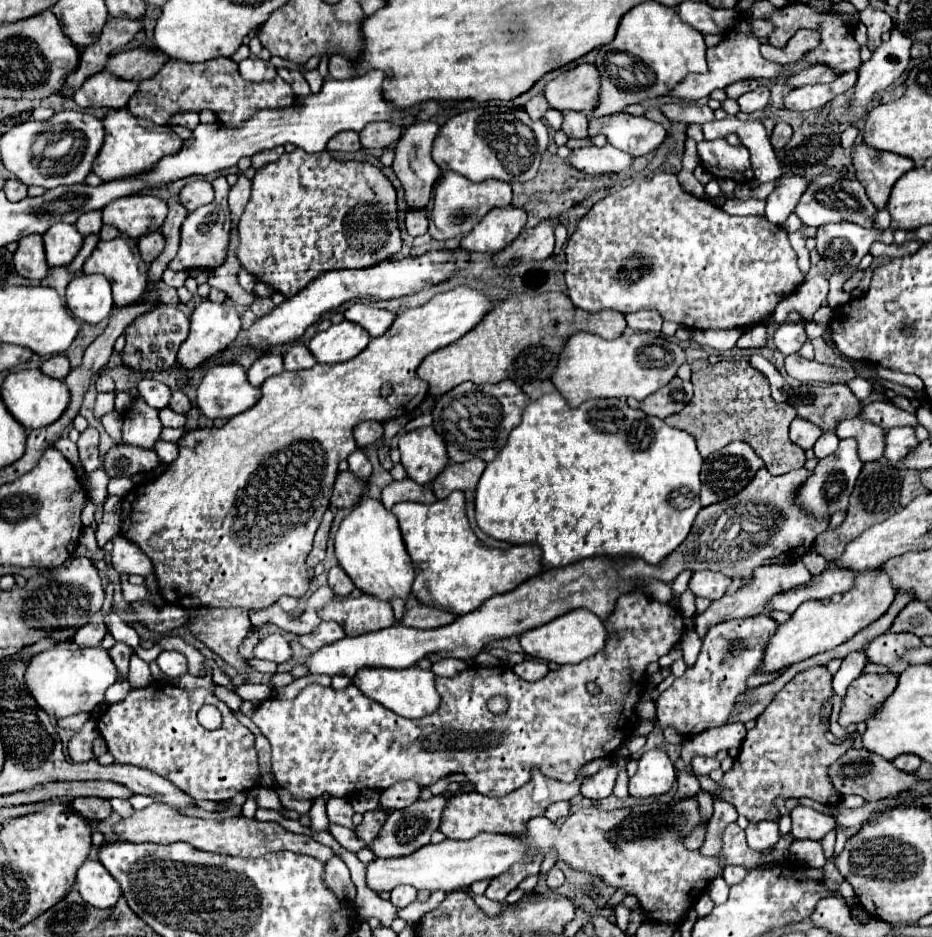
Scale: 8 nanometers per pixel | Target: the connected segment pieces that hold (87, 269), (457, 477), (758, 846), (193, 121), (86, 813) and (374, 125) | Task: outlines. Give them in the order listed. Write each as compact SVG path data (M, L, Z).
M116 236L114 240L108 240L108 242L100 240L82 268L84 274L104 274L110 280L116 306L128 306L128 304L140 302L140 298L148 292L148 284L150 284L148 282L148 266L140 258L138 250L132 246L136 246L136 242L130 240L128 236Z
M472 458L462 464L448 464L432 482L432 490L434 490L436 498L446 498L452 490L462 490L466 496L468 520L470 520L471 528L477 538L486 546L506 550L512 545L489 537L476 524L474 492L476 492L476 484L478 484L484 468L486 468L486 462L482 462L480 458Z
M778 822L748 824L748 828L746 828L746 840L748 840L748 846L754 848L754 850L766 850L766 848L774 846L780 840Z
M184 112L182 116L174 116L174 122L170 122L170 124L180 124L180 126L186 126L186 128L196 128L200 124L200 120L198 120L196 112Z
M76 798L72 800L72 808L86 820L104 820L110 816L112 806L104 798Z
M370 122L360 132L362 148L388 148L402 136L402 128L390 122Z

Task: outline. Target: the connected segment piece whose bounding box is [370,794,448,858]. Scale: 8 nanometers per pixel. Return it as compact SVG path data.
M440 794L440 796L432 796L430 800L416 800L412 806L408 806L404 810L388 812L388 820L382 826L378 838L370 844L370 850L378 858L400 858L400 856L414 854L420 846L430 844L432 832L436 832L440 828L440 818L442 818L442 810L444 810L446 802L448 802L448 798L444 794Z

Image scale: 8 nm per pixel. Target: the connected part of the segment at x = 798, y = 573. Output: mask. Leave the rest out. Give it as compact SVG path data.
M794 560L794 562L786 562L786 564L770 564L770 566L760 566L754 570L752 574L752 582L744 588L740 588L734 596L722 596L720 600L714 600L710 604L708 610L704 610L702 614L696 614L694 618L694 630L698 632L700 638L706 636L708 628L718 624L718 622L726 622L732 618L742 618L742 616L756 616L764 610L764 602L780 592L786 592L790 588L796 588L800 584L806 584L812 578L812 574L808 572L808 568L802 564L802 560Z

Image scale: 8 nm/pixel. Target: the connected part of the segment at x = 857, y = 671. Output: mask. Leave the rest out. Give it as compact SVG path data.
M862 650L860 652L852 652L842 660L842 666L840 666L840 670L836 672L836 676L832 680L832 688L840 696L842 703L846 695L846 688L850 686L850 682L854 678L858 678L862 674L862 668L864 668L866 662L868 660L866 660L866 654Z

